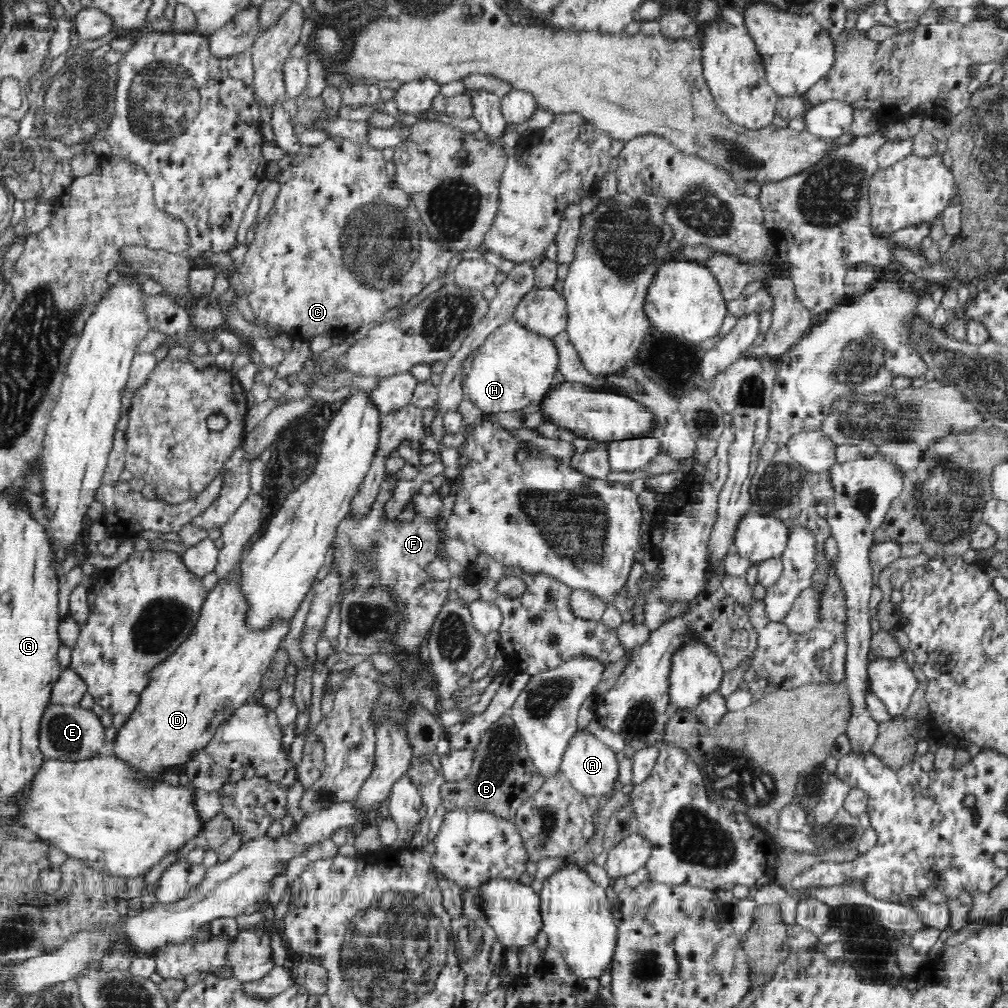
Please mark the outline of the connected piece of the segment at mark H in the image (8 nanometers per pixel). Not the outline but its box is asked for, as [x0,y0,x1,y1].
[462,317,559,413]

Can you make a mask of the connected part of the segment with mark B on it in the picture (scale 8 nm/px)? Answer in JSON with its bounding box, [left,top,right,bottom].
[440,713,546,820]

